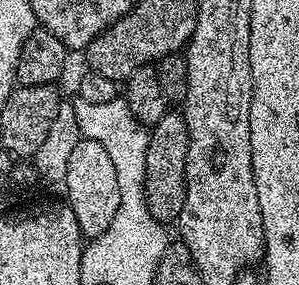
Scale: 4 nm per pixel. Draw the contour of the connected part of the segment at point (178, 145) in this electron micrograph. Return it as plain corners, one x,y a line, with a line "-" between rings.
169,112
157,120
157,124
150,127
147,139
147,159
145,160
145,196
147,197
147,207
149,212
158,222
164,224
174,223
178,219
181,208
185,208
185,192
187,191
187,173
185,164
189,156
189,132
187,122
183,119
182,113

